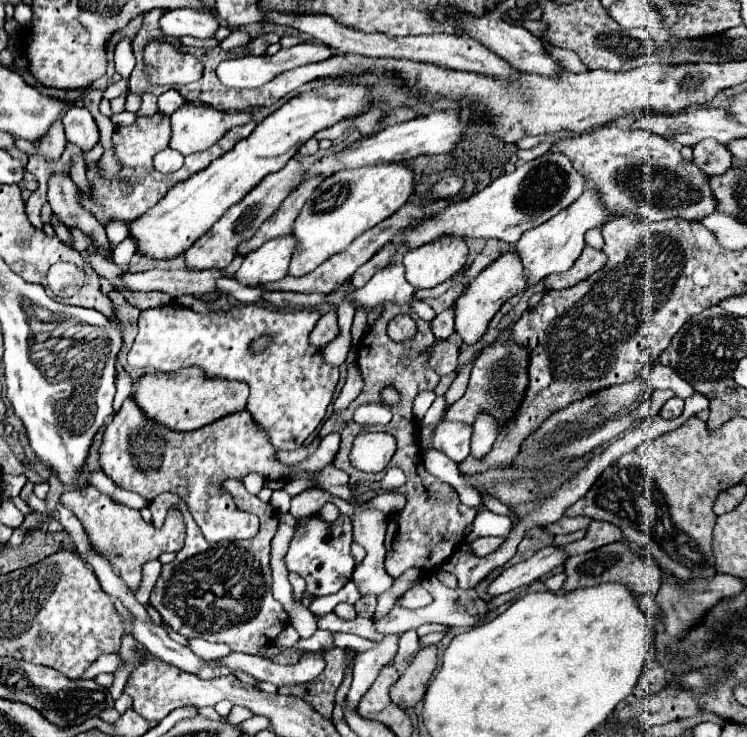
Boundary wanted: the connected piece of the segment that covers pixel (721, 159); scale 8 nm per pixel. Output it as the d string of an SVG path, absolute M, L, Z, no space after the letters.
M703 140L693 148L693 162L707 176L719 176L731 168L731 152L715 140Z

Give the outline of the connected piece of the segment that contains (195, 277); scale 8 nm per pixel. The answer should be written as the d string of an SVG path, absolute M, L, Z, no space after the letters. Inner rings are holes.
M147 270L147 272L127 272L127 290L131 292L160 291L171 294L173 298L181 294L209 294L217 296L217 280L223 276L221 270Z

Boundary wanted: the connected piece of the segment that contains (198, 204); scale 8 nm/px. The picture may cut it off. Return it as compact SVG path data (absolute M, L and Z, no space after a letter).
M341 82L341 84L327 84L321 88L319 96L313 96L313 90L303 92L293 96L289 102L285 102L279 110L275 110L271 116L267 116L263 122L257 124L257 128L251 132L249 138L237 142L233 150L211 162L207 170L201 170L199 174L193 174L193 178L187 178L185 182L177 184L175 188L169 190L169 194L147 214L131 222L131 236L137 240L137 250L149 258L175 258L183 254L197 238L201 238L225 212L231 208L231 204L239 202L251 186L257 186L267 174L281 170L289 158L297 154L297 150L311 138L315 132L325 130L345 118L359 116L365 108L375 104L375 90L377 86L363 86L363 84L353 84L353 82Z

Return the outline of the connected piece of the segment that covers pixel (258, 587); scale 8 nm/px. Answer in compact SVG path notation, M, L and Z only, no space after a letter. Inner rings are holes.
M227 480L227 490L233 494L233 500L239 510L245 512L255 512L261 520L261 530L253 540L239 540L239 542L221 542L221 544L207 544L199 526L191 518L191 512L183 508L181 500L172 493L163 493L151 501L149 510L152 514L152 524L161 527L169 507L178 507L187 524L187 536L185 536L185 546L177 552L177 558L171 564L163 566L163 572L157 580L155 590L151 592L151 606L159 610L163 620L179 634L187 638L205 638L209 642L225 642L231 650L245 652L245 654L257 654L259 646L273 644L273 638L281 634L285 628L285 618L283 618L283 606L273 598L271 594L271 566L269 566L269 540L273 538L277 526L279 526L279 516L275 516L275 508L267 502L261 502L257 496L251 496L241 480Z

